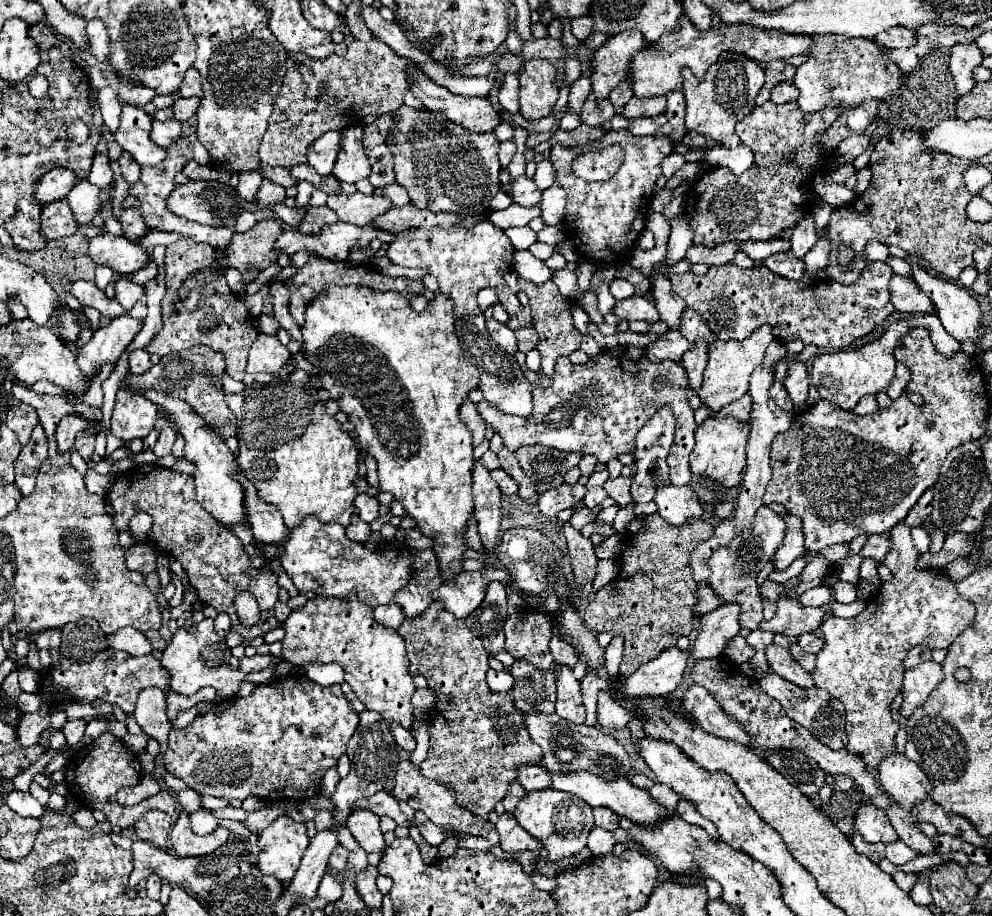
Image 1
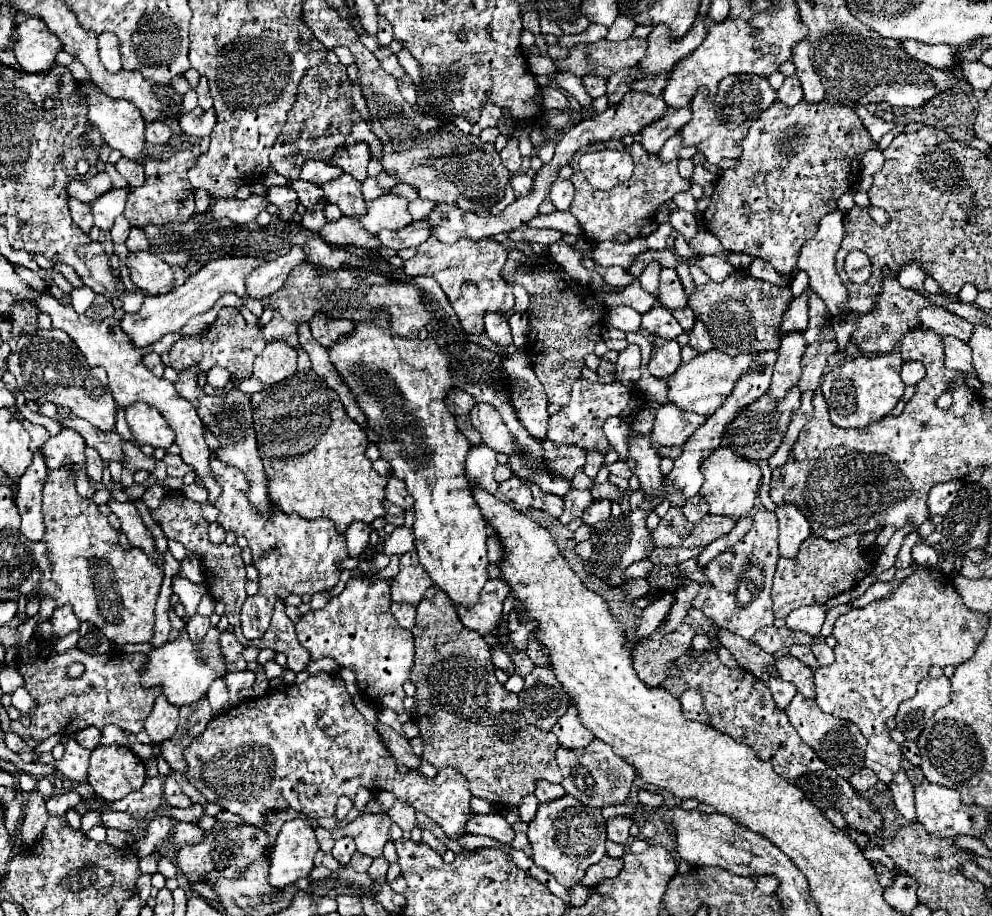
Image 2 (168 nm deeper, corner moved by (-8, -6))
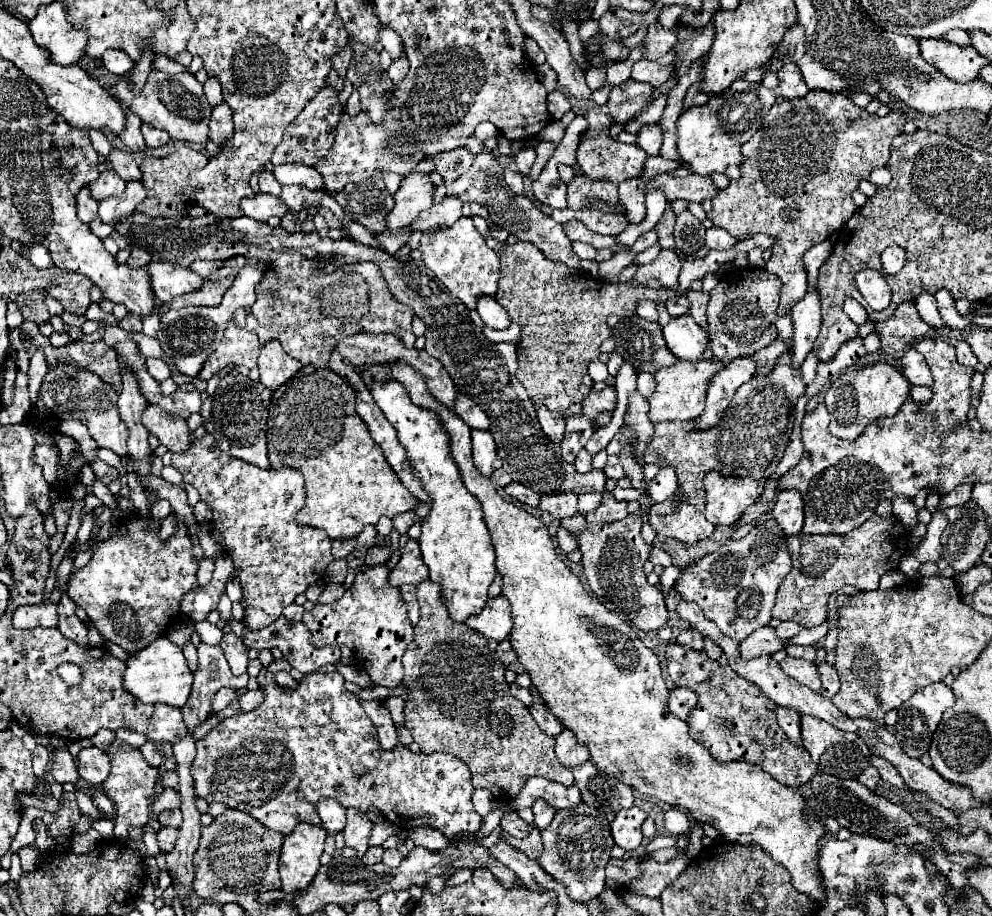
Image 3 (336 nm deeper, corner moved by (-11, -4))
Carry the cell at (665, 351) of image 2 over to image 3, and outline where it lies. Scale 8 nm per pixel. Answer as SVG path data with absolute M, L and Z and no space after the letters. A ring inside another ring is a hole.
M633 315L613 329L613 337L617 339L615 351L621 353L621 357L629 361L637 371L655 373L661 367L669 367L677 361L677 357L673 357L665 345L659 323Z

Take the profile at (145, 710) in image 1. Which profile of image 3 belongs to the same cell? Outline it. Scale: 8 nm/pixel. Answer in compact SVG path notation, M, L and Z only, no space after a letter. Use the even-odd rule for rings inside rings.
M155 705L155 713L149 719L149 727L147 727L147 737L151 741L177 743L185 737L185 731L187 731L187 727L185 727L181 709Z

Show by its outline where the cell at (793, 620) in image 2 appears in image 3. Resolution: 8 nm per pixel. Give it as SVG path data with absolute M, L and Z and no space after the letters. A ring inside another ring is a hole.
M783 621L779 627L777 627L777 635L781 637L781 639L791 639L791 637L795 637L799 631L803 631L805 627L803 625L797 625L795 621Z

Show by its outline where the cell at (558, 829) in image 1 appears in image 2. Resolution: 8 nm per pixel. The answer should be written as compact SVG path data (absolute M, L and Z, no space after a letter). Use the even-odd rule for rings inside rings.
M564 795L538 807L528 829L528 839L532 843L532 859L536 865L552 873L568 891L572 891L586 875L586 869L606 855L606 819L600 809L592 809L574 797Z

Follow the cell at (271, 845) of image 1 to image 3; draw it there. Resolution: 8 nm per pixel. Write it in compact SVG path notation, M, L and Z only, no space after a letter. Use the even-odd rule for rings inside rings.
M297 823L295 829L289 835L285 835L281 855L279 855L281 891L285 891L285 893L301 891L313 881L315 873L319 871L319 857L323 853L325 837L327 837L327 831L323 827L315 827L315 825L309 825L309 823Z

